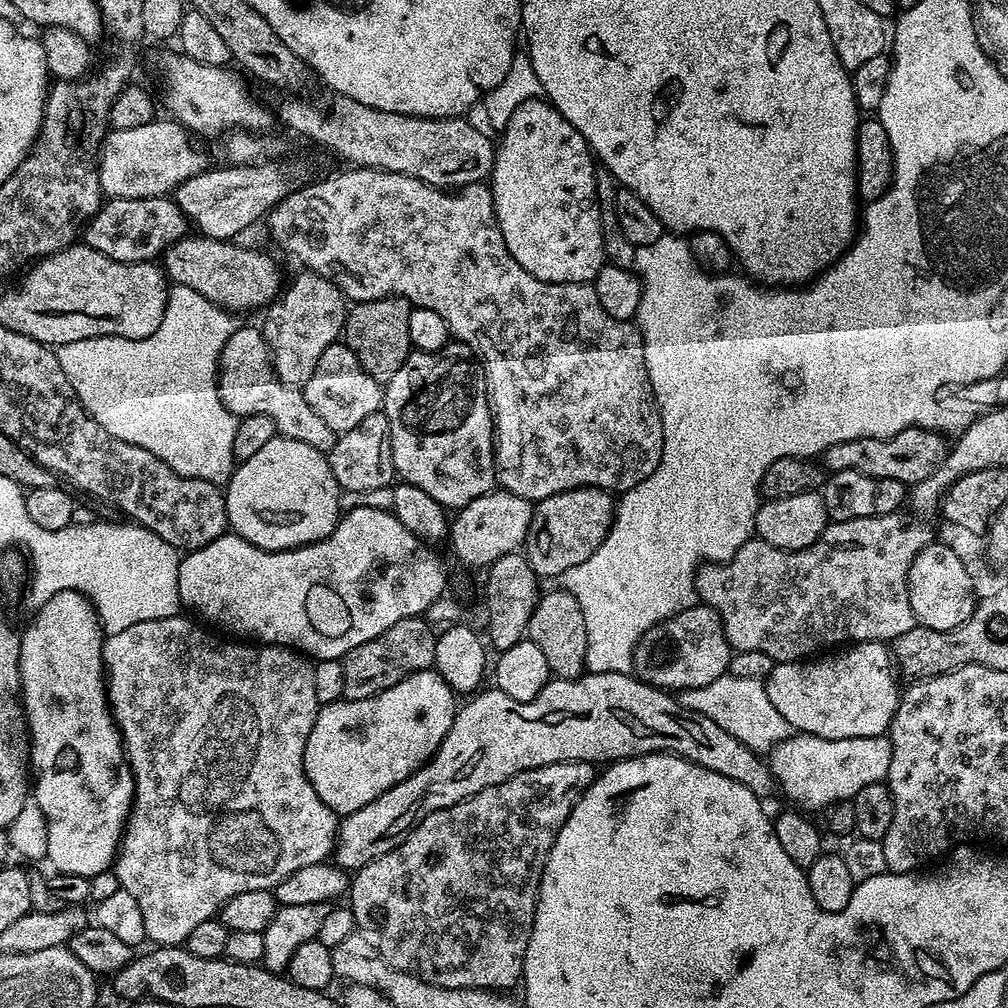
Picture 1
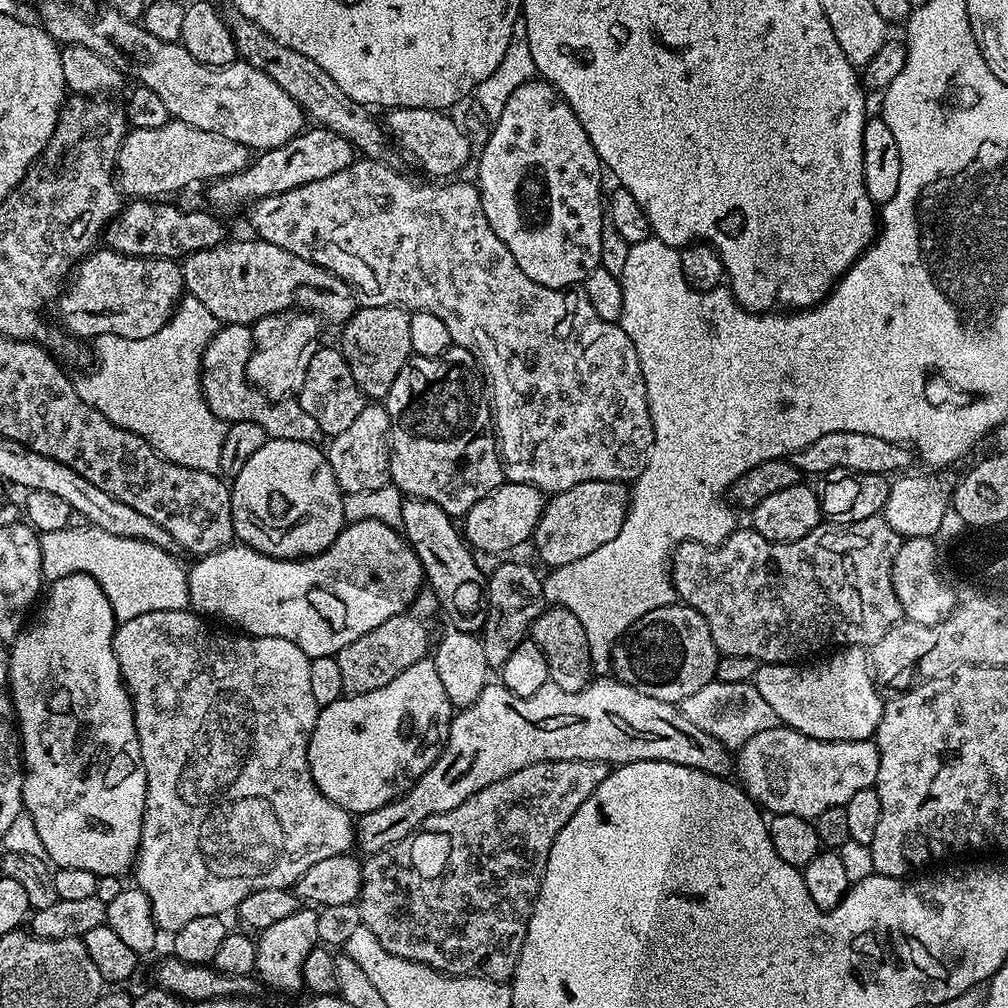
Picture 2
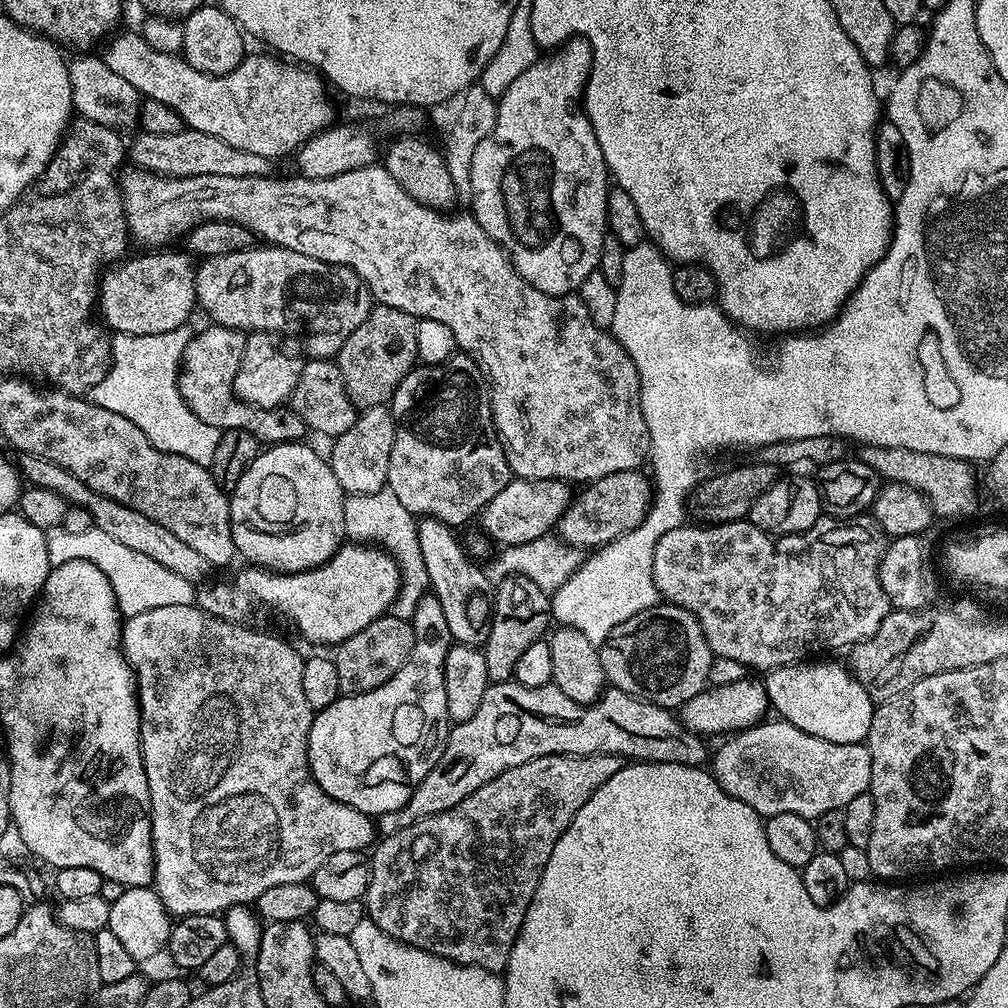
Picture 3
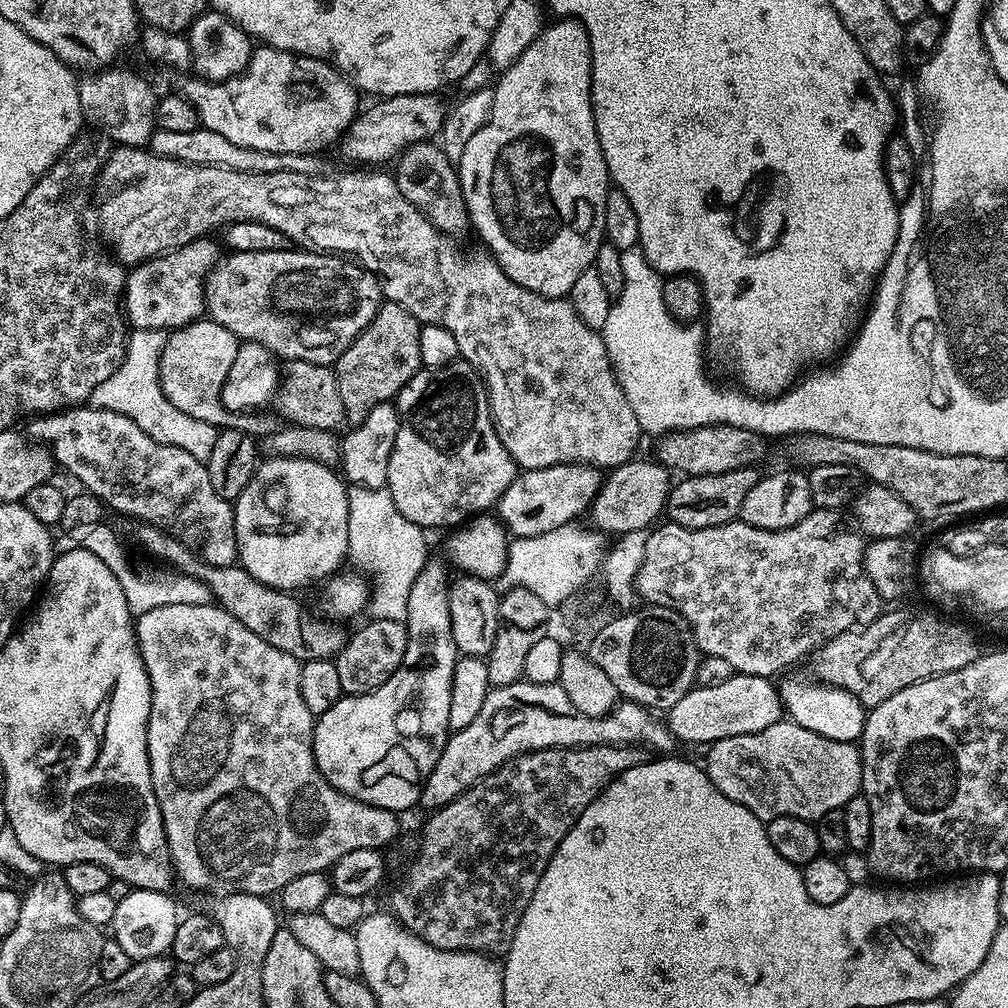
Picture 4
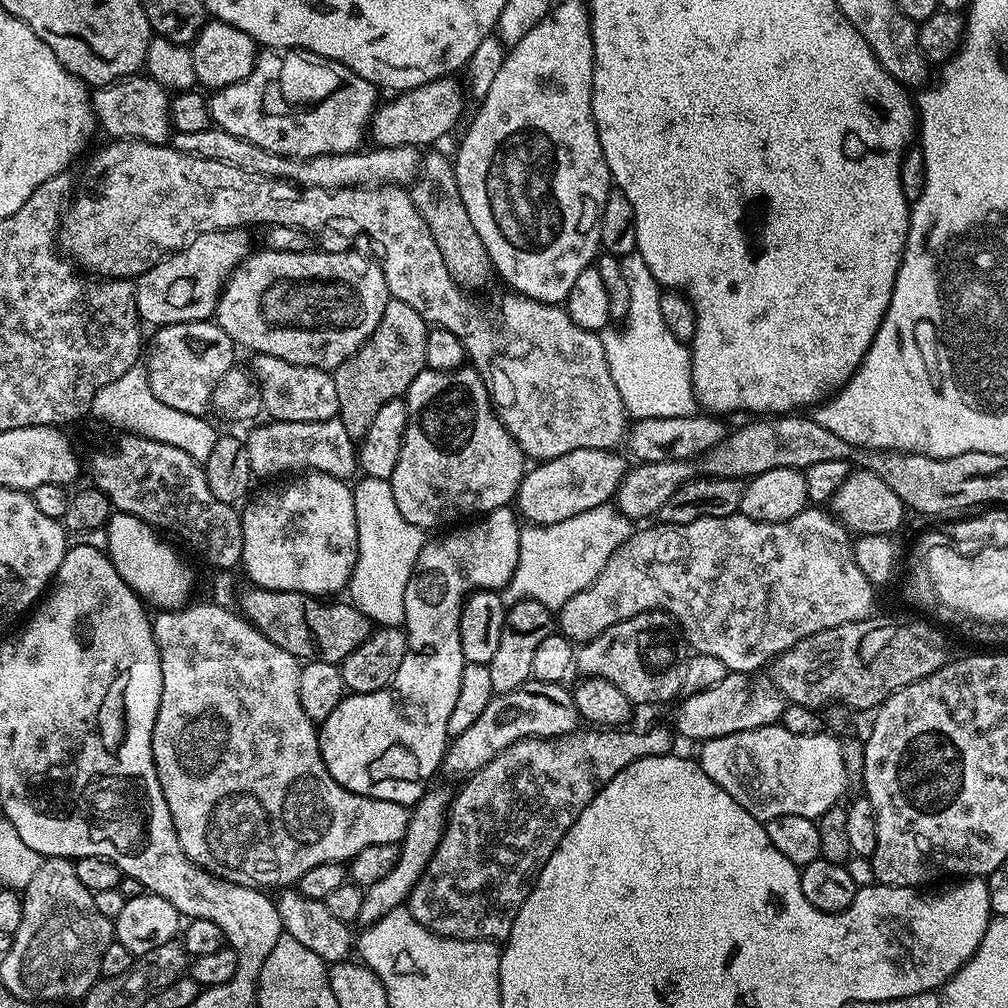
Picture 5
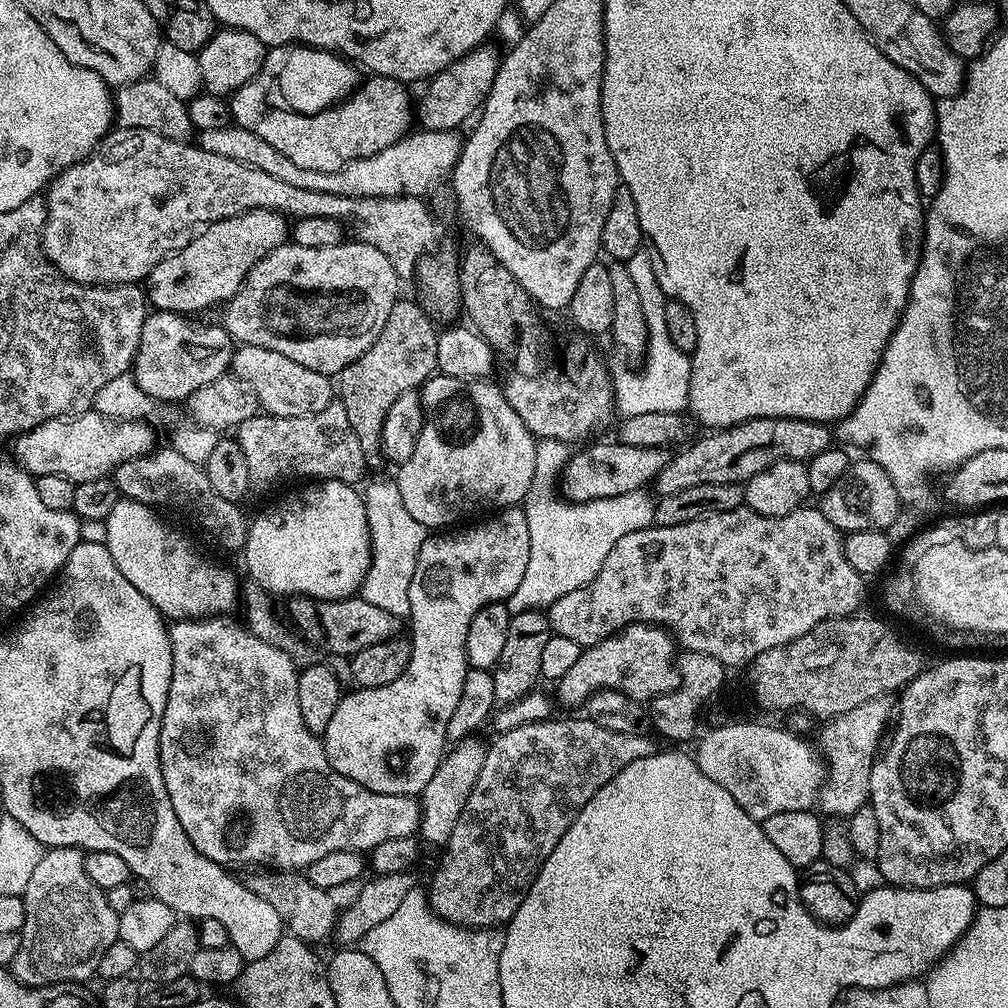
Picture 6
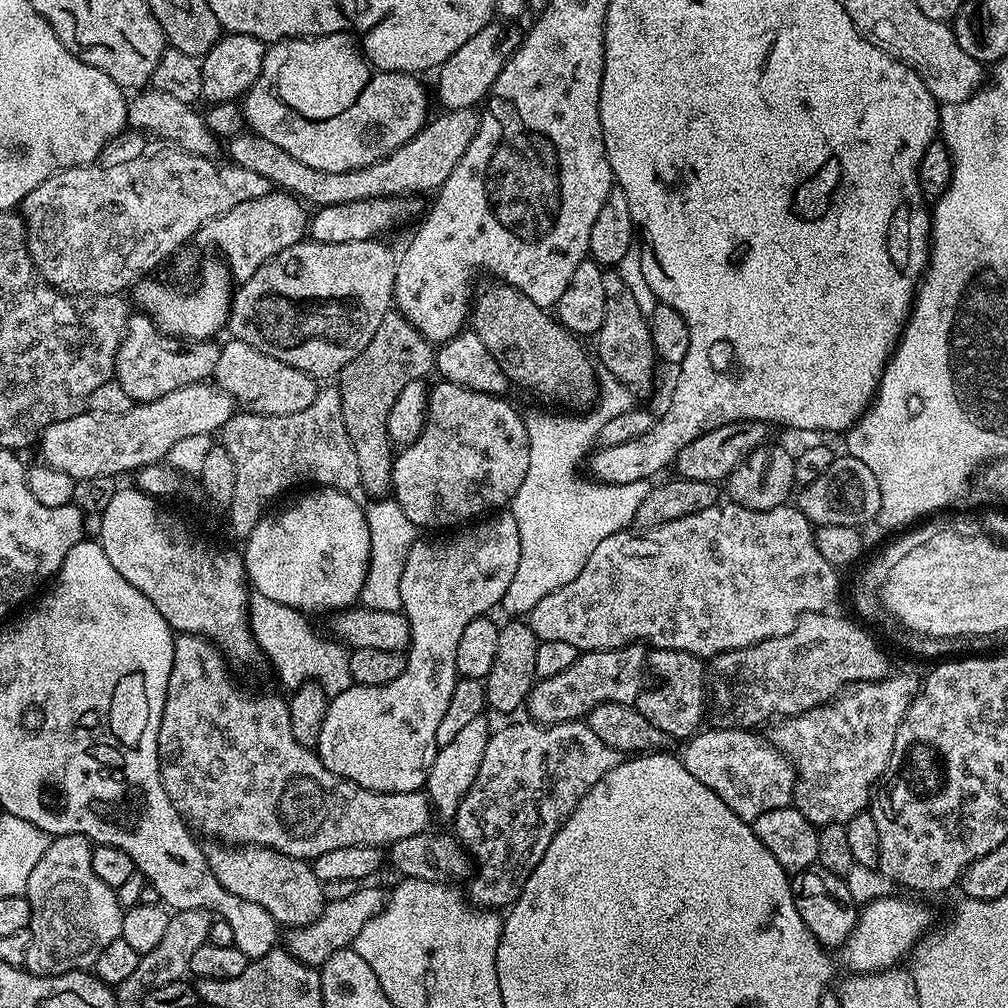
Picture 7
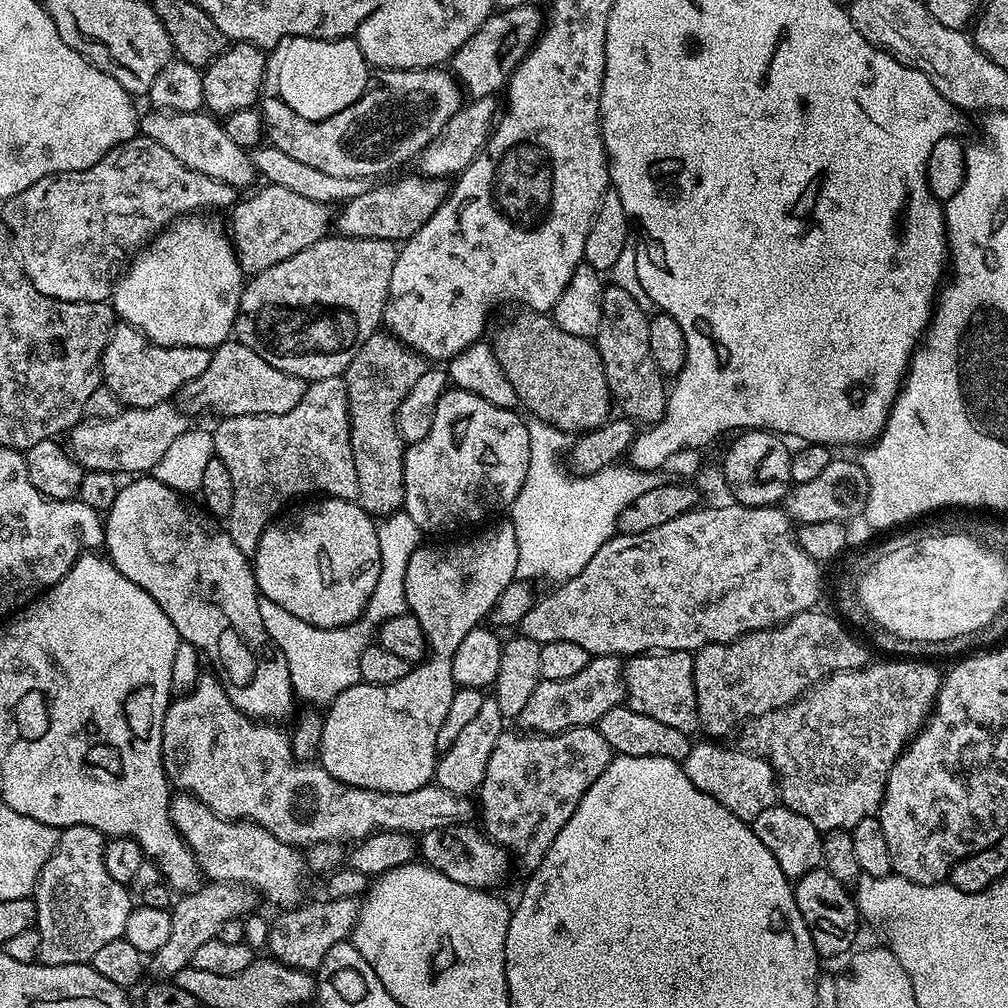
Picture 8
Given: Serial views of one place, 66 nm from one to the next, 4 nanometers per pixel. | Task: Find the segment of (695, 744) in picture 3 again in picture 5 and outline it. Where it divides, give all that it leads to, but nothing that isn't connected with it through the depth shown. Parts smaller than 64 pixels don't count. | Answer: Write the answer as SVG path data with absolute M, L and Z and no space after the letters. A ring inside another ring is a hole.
M529 679L528 683L514 690L493 695L486 710L482 710L482 715L478 717L478 722L449 743L444 753L443 771L467 778L479 770L480 765L489 764L499 752L518 740L528 740L532 736L561 736L577 731L576 703L572 701L571 691L564 687L563 683Z

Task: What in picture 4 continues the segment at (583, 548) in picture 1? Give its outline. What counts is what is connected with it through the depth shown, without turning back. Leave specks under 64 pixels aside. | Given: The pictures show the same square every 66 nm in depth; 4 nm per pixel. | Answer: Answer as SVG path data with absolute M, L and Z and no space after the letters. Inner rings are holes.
M633 458L627 464L620 464L617 468L611 469L603 477L600 489L597 490L595 498L592 499L590 505L590 515L592 514L591 523L597 529L605 534L612 532L640 532L651 529L657 523L656 515L665 511L668 502L668 493L670 491L669 469L663 464L652 460L640 460L641 458Z

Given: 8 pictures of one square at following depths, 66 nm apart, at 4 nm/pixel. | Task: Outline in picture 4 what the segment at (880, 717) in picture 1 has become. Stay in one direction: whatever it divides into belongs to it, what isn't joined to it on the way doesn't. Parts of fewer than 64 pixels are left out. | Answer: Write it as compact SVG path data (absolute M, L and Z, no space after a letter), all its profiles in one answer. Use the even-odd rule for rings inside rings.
M811 675L787 676L783 677L784 681L779 681L778 687L783 711L789 721L840 743L859 741L864 732L866 708L854 693L845 688L837 688L833 684L823 683Z

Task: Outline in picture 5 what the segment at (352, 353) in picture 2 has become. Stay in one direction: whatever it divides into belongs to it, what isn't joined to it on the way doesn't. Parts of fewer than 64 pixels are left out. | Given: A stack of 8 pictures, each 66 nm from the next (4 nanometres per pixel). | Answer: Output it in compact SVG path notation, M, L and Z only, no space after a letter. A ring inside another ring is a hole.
M389 299L382 314L382 322L370 334L370 338L346 362L332 372L334 390L338 390L340 410L338 418L353 438L364 436L374 420L374 414L386 402L399 400L408 387L426 367L426 338L430 325L410 306L401 300Z

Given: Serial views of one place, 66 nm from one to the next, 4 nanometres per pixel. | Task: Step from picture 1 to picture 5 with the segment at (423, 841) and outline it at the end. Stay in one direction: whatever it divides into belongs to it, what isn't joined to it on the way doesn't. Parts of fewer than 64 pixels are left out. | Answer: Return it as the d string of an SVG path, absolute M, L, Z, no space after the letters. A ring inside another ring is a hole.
M596 726L585 727L583 730L567 732L561 736L532 736L528 740L518 740L509 746L506 750L499 752L489 764L480 765L480 769L472 773L463 781L464 789L453 795L452 803L448 809L448 821L444 827L442 840L438 842L438 848L434 850L433 857L429 859L429 864L425 872L418 878L417 884L413 886L412 892L406 901L406 907L411 912L412 917L422 926L426 926L430 931L435 932L437 936L449 936L455 940L495 940L503 942L508 939L510 930L514 926L514 918L518 918L518 910L522 902L530 894L533 884L536 883L536 876L542 870L542 866L554 854L558 842L570 830L570 826L582 814L584 807L609 784L614 777L626 766L630 766L637 760L648 758L655 753L655 750L661 750L663 753L671 753L673 733L667 732L664 728L652 728L649 732L624 732L628 730L601 730Z

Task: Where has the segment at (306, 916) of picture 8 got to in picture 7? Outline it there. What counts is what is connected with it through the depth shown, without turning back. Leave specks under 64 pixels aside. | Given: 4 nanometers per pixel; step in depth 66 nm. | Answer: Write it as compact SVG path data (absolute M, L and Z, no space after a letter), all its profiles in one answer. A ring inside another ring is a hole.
M371 884L361 885L358 892L342 898L342 900L327 901L322 914L314 922L304 927L289 929L286 934L285 947L294 954L299 961L318 968L340 949L351 947L370 919L376 917L387 904L387 891L385 892Z

